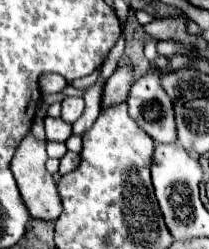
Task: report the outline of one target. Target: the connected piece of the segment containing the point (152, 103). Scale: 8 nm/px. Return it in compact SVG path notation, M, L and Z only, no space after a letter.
M149 66L147 74L131 86L127 98L131 118L155 140L155 142L175 142L177 124L173 100L161 86L161 68Z

